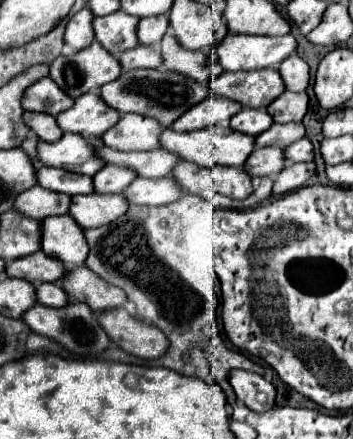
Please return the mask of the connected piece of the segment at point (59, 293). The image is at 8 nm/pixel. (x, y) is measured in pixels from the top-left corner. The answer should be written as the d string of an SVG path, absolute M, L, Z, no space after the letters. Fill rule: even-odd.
M46 283L46 285L40 285L36 289L36 295L38 295L38 303L46 305L46 307L64 307L70 303L68 295L64 293L62 287L58 287L56 283Z

